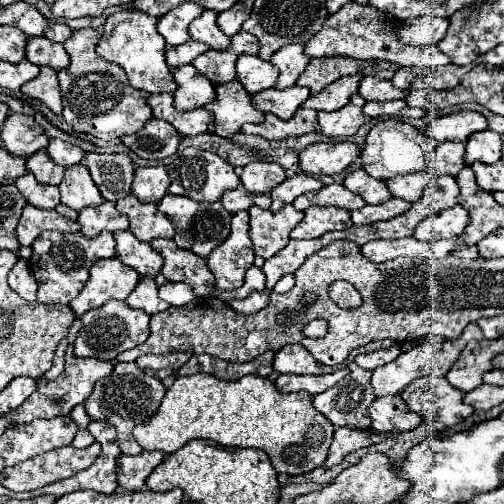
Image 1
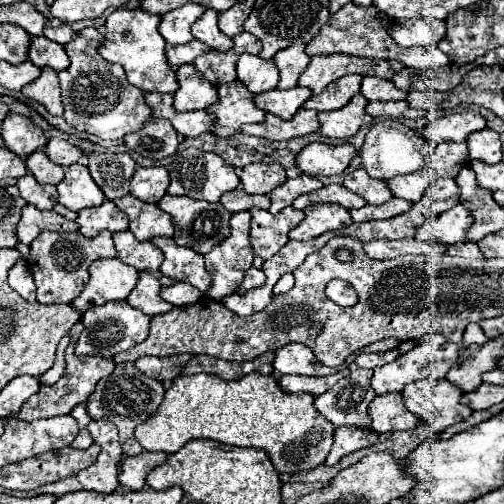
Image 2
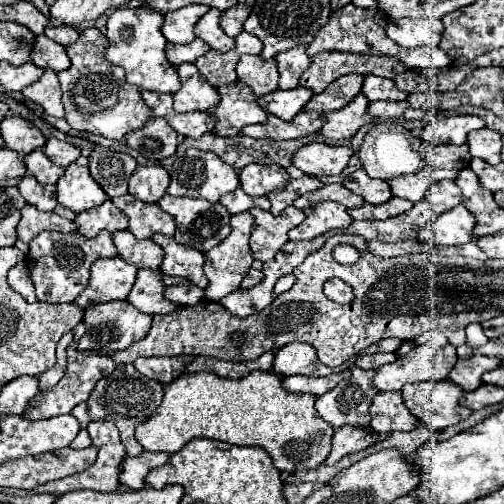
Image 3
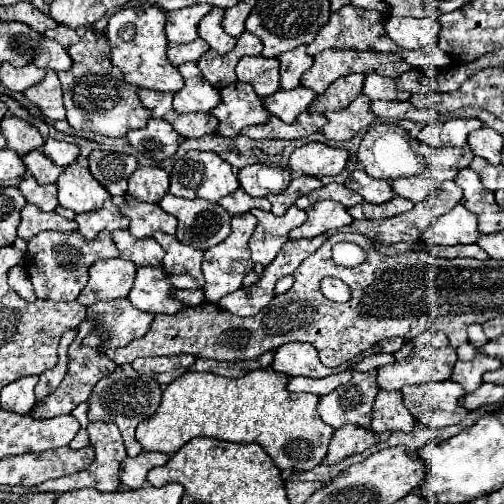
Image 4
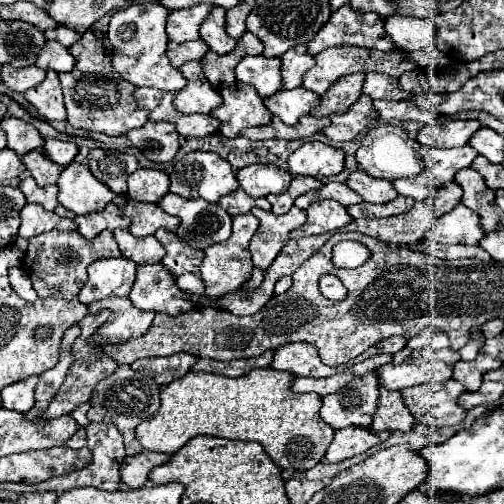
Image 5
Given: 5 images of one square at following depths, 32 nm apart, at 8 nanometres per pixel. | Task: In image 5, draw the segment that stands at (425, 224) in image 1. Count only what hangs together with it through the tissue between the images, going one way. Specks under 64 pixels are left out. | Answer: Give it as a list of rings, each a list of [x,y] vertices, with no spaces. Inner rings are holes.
[[[458,204],[452,212],[436,220],[432,230],[428,230],[426,238],[438,244],[478,246],[484,238],[484,230],[480,226],[480,216],[476,216],[476,212],[470,212],[466,206]]]

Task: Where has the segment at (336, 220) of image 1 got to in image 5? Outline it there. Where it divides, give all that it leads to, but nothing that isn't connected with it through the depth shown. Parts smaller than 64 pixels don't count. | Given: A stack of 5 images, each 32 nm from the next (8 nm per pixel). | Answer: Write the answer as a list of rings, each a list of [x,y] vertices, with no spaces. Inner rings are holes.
[[[324,200],[324,202],[314,202],[312,206],[306,208],[308,220],[304,228],[292,230],[290,238],[302,238],[302,236],[312,236],[312,234],[324,234],[338,230],[346,224],[352,222],[352,216],[346,212],[346,208],[334,200]]]

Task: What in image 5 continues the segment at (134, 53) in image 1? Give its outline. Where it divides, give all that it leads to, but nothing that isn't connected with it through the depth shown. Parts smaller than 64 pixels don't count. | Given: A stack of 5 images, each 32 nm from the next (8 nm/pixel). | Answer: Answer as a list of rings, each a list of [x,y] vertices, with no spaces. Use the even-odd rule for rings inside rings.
[[[146,2],[146,4],[132,4],[126,10],[118,10],[108,24],[108,40],[112,44],[112,64],[120,72],[120,76],[134,86],[150,86],[158,90],[178,92],[186,86],[184,76],[178,68],[170,66],[166,46],[166,18],[168,10],[162,8],[158,2]]]

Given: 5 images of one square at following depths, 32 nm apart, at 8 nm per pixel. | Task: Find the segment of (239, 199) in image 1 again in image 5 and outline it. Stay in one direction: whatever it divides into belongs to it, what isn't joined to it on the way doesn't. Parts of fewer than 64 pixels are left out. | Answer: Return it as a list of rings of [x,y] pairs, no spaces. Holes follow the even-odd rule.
[[[236,190],[224,198],[220,198],[218,202],[224,210],[228,210],[230,216],[236,216],[236,214],[246,214],[250,212],[252,208],[262,208],[262,210],[270,210],[270,202],[266,198],[250,198],[244,190]]]

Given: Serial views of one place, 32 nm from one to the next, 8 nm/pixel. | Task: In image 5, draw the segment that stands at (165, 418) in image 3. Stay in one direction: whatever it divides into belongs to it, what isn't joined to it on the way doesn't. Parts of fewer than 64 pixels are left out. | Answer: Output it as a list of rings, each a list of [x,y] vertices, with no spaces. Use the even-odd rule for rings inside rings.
[[[260,368],[252,370],[242,378],[224,378],[216,374],[204,374],[204,372],[188,372],[184,378],[174,380],[166,388],[162,388],[162,404],[160,410],[138,424],[136,438],[144,446],[144,450],[174,454],[180,450],[190,438],[194,436],[216,436],[216,438],[230,438],[230,440],[254,440],[260,442],[266,450],[266,454],[276,462],[280,468],[288,470],[310,470],[314,468],[326,454],[326,448],[332,442],[334,430],[328,426],[318,410],[322,398],[318,394],[296,394],[290,390],[294,376],[290,372],[280,372],[272,368]]]

